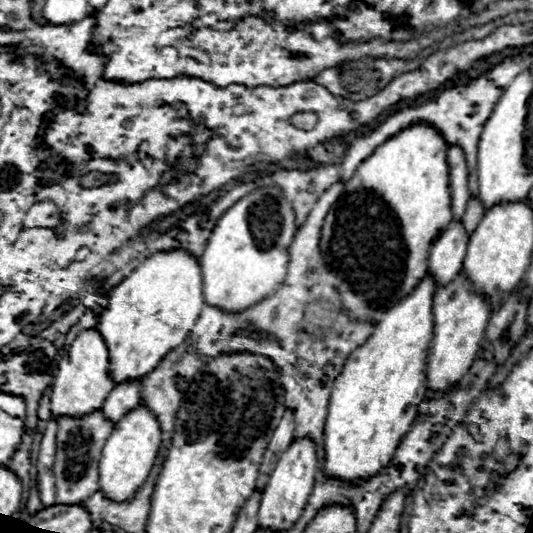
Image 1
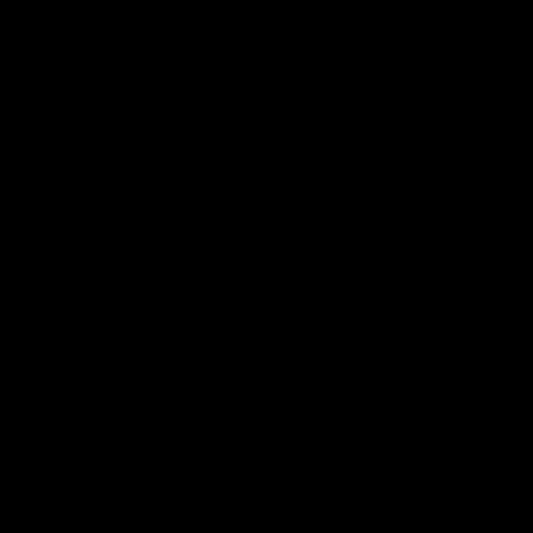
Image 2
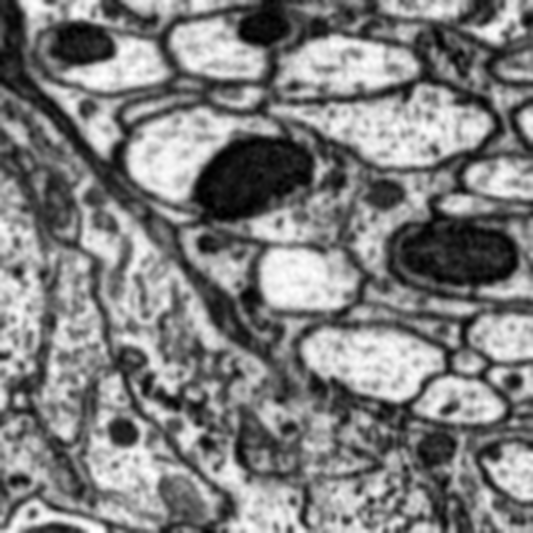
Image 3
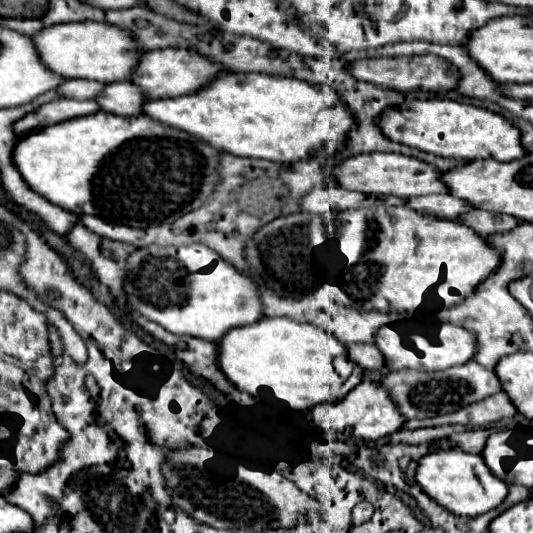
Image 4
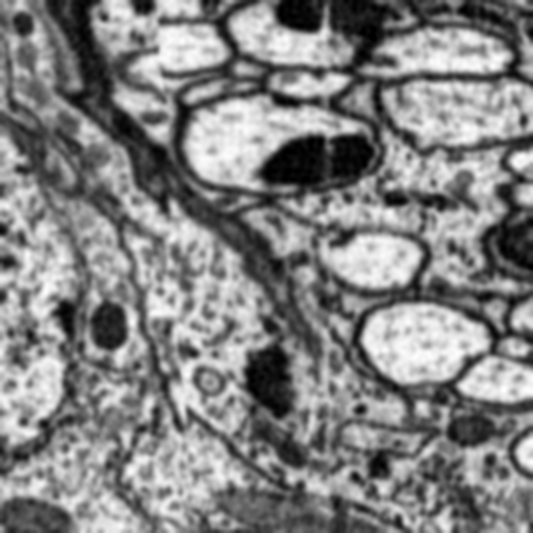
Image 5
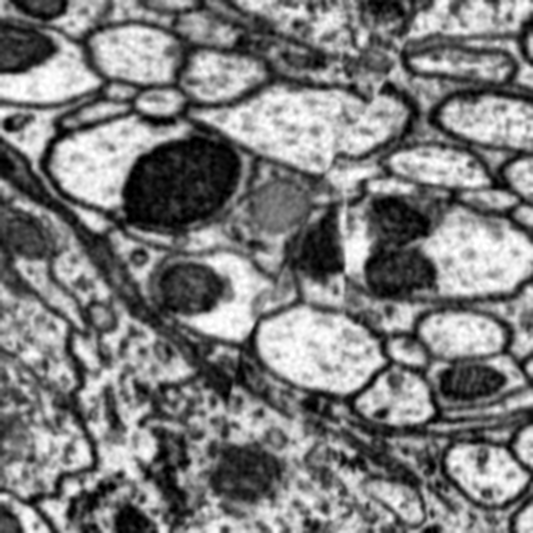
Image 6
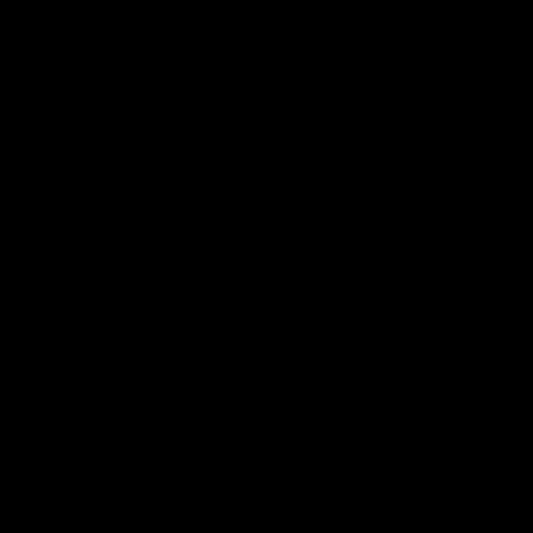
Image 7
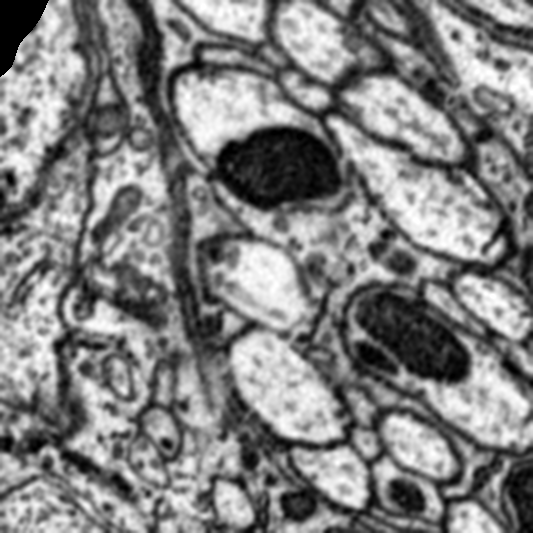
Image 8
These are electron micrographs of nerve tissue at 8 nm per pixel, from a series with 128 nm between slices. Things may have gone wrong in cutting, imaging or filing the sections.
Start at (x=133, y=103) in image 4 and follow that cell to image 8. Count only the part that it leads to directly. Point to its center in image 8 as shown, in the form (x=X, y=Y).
(x=314, y=98)

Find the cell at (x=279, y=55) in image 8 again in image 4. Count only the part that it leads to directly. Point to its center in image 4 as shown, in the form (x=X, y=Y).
(x=72, y=89)

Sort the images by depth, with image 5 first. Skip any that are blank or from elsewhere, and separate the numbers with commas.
5, 3, 8, 1, 6, 4

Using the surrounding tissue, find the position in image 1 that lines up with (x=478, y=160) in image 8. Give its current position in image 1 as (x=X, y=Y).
(x=414, y=465)

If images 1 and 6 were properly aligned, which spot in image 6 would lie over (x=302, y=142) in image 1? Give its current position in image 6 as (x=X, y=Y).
(x=124, y=275)

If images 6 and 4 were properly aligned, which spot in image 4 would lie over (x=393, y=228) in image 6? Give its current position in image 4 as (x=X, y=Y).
(x=376, y=238)

